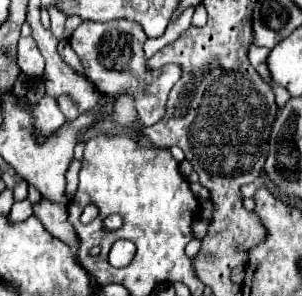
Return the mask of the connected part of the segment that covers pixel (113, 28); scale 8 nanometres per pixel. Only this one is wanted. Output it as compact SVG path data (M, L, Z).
M126 19L108 21L108 23L82 21L82 25L74 31L70 45L80 57L88 79L94 83L94 87L100 93L118 95L126 87L130 87L128 93L136 97L136 109L143 125L152 126L166 115L168 93L174 87L174 83L180 79L182 67L172 65L172 67L162 67L158 71L148 69L146 59L142 55L144 29L138 23L126 21Z

